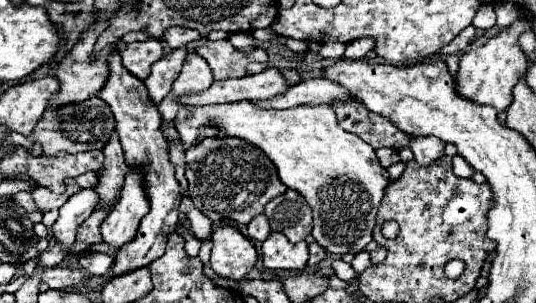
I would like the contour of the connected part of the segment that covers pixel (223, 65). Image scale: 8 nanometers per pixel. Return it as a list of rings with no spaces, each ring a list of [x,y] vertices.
[[[206,40],[204,44],[194,48],[196,54],[200,54],[216,80],[226,80],[226,78],[242,78],[246,72],[246,64],[250,62],[260,62],[260,64],[268,64],[268,54],[262,48],[256,48],[252,54],[244,54],[240,50],[236,50],[228,40],[220,40],[220,42],[210,42]]]

